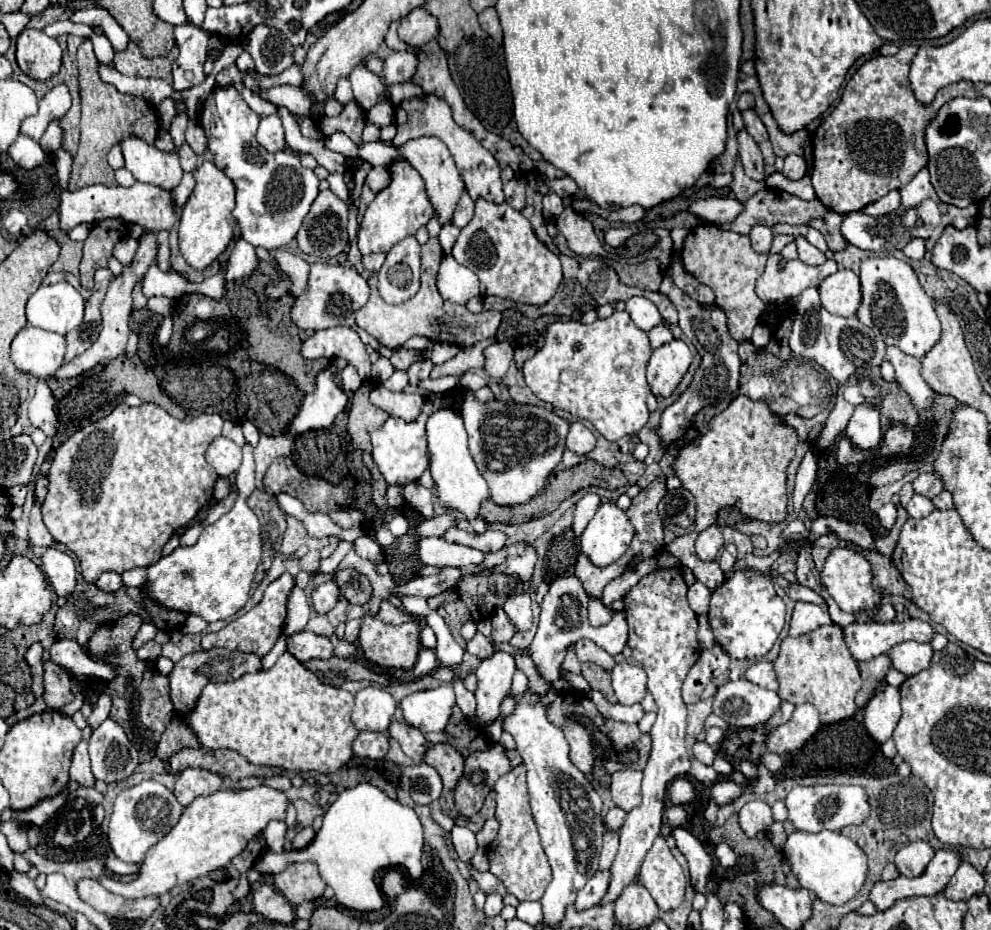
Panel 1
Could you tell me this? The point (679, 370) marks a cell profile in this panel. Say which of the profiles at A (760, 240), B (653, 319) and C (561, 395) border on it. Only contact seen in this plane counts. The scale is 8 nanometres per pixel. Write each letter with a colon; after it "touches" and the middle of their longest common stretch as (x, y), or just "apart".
A: apart
B: apart
C: touches (645, 372)

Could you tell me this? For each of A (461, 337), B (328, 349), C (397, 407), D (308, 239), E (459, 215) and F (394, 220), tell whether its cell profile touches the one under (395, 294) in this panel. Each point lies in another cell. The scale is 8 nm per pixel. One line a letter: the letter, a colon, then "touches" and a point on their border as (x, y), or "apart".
A: touches (417, 290)
B: apart
C: apart
D: apart
E: apart
F: touches (399, 241)

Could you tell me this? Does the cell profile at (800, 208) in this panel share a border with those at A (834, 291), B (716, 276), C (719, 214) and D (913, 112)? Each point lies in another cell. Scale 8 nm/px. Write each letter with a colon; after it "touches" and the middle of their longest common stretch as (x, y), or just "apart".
A: apart
B: touches (732, 230)
C: touches (735, 218)
D: touches (822, 203)

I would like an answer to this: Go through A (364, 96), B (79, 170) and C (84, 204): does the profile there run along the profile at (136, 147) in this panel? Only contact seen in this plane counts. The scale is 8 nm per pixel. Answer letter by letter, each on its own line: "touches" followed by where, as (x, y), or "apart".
A: apart
B: touches (137, 137)
C: touches (154, 185)

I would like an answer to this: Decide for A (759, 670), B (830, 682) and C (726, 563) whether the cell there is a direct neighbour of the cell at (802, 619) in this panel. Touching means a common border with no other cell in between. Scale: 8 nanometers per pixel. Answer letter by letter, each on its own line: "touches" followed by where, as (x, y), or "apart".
A: apart
B: touches (810, 631)
C: apart

